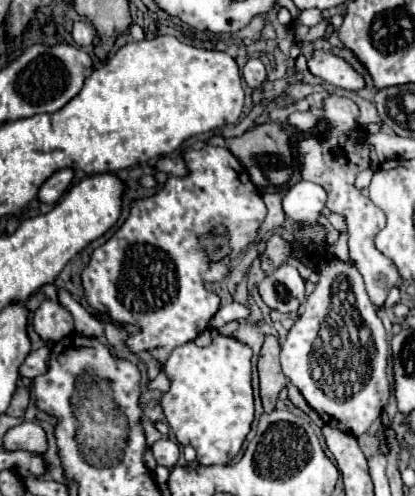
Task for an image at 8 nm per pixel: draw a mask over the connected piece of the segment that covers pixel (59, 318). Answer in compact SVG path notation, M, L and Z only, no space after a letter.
M45 300L33 312L31 324L43 342L57 342L73 332L73 316L57 300Z

